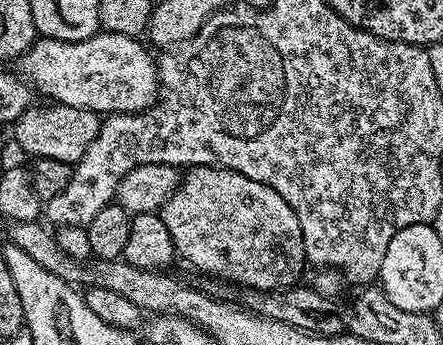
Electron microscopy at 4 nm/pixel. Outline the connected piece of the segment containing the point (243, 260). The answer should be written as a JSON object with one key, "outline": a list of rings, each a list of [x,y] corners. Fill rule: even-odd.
{"outline":[[[194,165],[188,170],[189,173],[180,178],[176,191],[171,195],[171,199],[167,199],[167,203],[161,208],[160,215],[163,223],[167,223],[167,231],[171,231],[171,239],[173,240],[173,248],[185,261],[190,261],[197,269],[202,269],[205,275],[213,279],[220,279],[230,285],[235,285],[241,289],[287,289],[302,280],[301,272],[307,269],[305,259],[305,248],[303,247],[303,231],[299,227],[299,219],[295,215],[295,211],[291,211],[291,207],[287,203],[287,199],[283,199],[283,195],[279,195],[271,187],[267,187],[263,183],[259,183],[255,179],[247,179],[247,175],[236,173],[230,169],[218,169],[215,165]]]}

